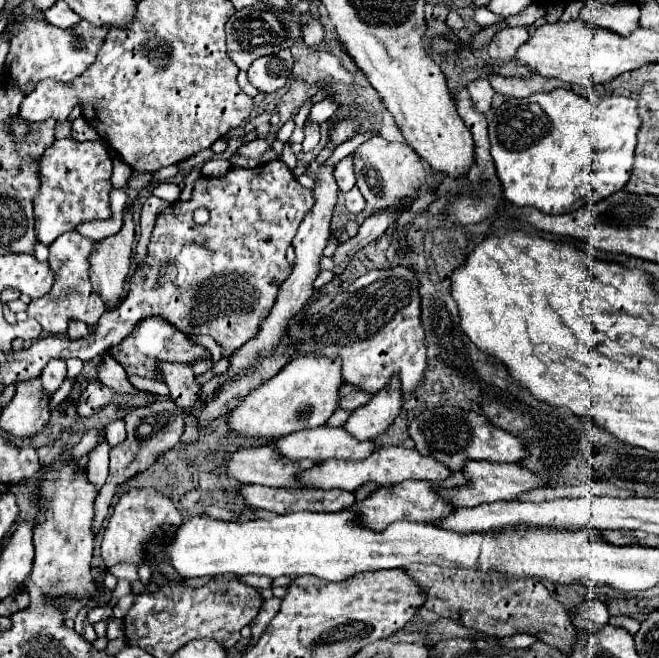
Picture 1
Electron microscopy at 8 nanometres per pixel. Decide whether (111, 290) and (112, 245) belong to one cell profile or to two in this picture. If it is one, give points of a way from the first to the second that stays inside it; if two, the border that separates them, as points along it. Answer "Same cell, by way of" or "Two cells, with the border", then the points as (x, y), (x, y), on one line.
Same cell, by way of (111, 266)

